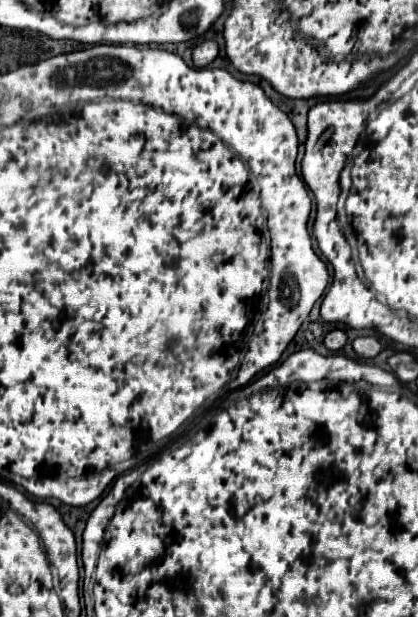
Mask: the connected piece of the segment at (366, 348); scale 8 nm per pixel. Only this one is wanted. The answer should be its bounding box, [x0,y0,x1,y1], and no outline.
[353,336,381,358]

